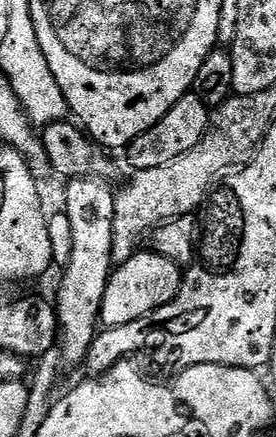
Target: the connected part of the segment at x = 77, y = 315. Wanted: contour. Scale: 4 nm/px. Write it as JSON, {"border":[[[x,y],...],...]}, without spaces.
{"border":[[[82,176],[67,182],[64,213],[71,222],[72,254],[64,264],[58,295],[54,297],[58,317],[58,349],[67,365],[83,364],[95,339],[101,320],[104,291],[114,262],[112,251],[112,225],[115,221],[115,192],[102,179],[103,176]]]}

